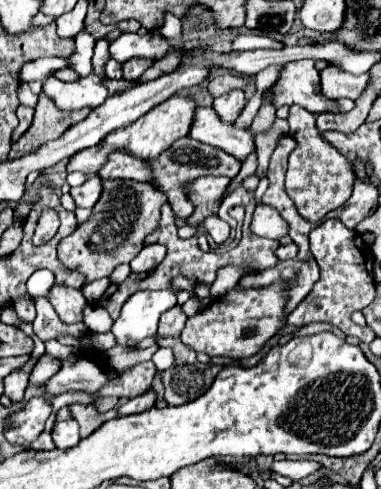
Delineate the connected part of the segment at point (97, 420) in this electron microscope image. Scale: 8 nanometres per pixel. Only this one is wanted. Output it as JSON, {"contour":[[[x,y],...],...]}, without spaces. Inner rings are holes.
{"contour":[[[72,404],[70,406],[70,414],[72,418],[80,424],[80,436],[86,438],[90,436],[98,426],[102,426],[106,420],[116,418],[116,410],[108,410],[108,412],[96,412],[96,408],[92,404]]]}

